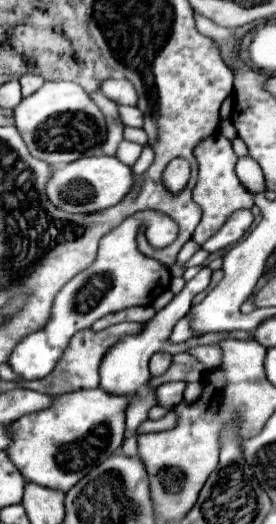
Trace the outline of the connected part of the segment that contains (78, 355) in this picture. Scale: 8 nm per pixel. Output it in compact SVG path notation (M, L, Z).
M122 322L122 324L114 324L114 326L108 326L100 332L94 332L90 328L86 330L80 330L76 332L76 336L72 336L68 348L64 350L60 362L56 364L56 368L42 380L32 380L32 382L18 382L20 388L28 388L28 390L36 390L36 392L44 392L44 394L50 394L50 396L58 396L58 394L66 394L66 392L72 392L72 390L82 390L82 388L96 388L98 386L98 366L100 366L100 360L104 356L104 352L124 334L136 334L140 332L142 324L136 324L136 322Z

